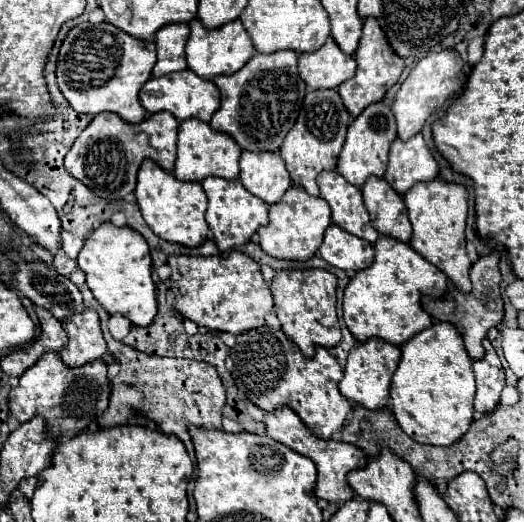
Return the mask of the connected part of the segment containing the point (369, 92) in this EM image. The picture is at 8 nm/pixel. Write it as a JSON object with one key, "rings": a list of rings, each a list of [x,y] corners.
{"rings":[[[365,19],[359,47],[353,57],[357,61],[357,71],[351,79],[347,79],[341,87],[337,87],[337,93],[341,93],[341,101],[345,101],[345,109],[349,109],[349,115],[357,117],[367,105],[381,101],[389,91],[389,87],[397,83],[401,71],[405,69],[405,59],[393,53],[383,29],[377,25],[375,19]]]}

